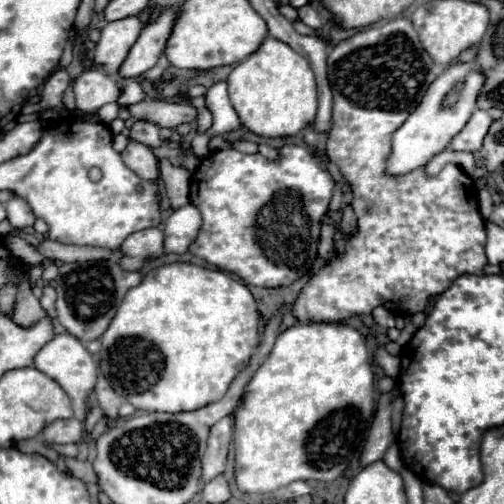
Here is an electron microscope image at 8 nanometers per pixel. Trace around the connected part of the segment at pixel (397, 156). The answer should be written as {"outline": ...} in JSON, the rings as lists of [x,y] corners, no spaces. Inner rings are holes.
{"outline":[[[454,63],[444,69],[428,87],[420,105],[410,113],[404,125],[392,137],[392,153],[388,157],[388,173],[404,175],[416,167],[424,167],[436,153],[444,151],[452,137],[468,123],[476,109],[478,93],[482,91],[486,75],[476,63]]]}

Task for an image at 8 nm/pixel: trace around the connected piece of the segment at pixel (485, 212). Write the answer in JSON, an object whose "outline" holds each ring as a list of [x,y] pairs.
{"outline":[[[487,188],[478,192],[478,203],[483,219],[488,220],[493,211],[494,203],[492,201],[491,193]]]}

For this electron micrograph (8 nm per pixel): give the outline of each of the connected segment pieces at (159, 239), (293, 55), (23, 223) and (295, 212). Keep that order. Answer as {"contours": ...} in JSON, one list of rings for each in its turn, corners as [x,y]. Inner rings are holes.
{"contours":[[[[158,227],[142,229],[126,237],[122,243],[124,257],[120,261],[122,269],[126,271],[138,271],[148,257],[160,257],[164,253],[162,249],[164,243],[164,233]]],[[[268,37],[228,75],[230,101],[246,129],[262,137],[290,137],[316,117],[316,81],[308,61],[290,45]]],[[[14,195],[8,203],[6,203],[6,217],[8,221],[16,227],[16,229],[26,229],[26,227],[32,227],[36,217],[30,209],[30,205],[26,203],[26,199]]],[[[286,143],[278,147],[278,153],[282,157],[270,161],[260,153],[246,155],[224,147],[206,155],[190,179],[190,203],[202,213],[202,227],[190,245],[190,253],[222,271],[236,273],[248,285],[258,287],[284,287],[310,271],[318,257],[322,217],[328,213],[328,203],[334,193],[332,175],[320,167],[308,147]]]]}

